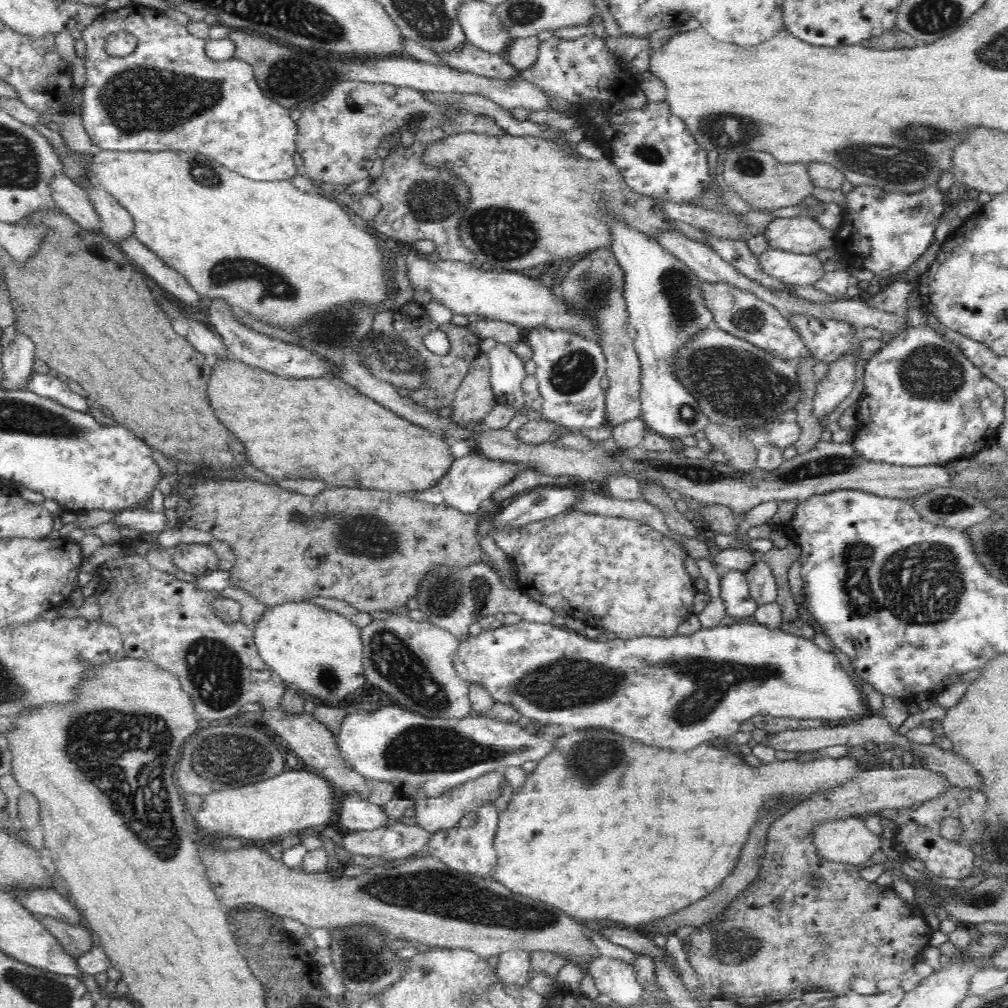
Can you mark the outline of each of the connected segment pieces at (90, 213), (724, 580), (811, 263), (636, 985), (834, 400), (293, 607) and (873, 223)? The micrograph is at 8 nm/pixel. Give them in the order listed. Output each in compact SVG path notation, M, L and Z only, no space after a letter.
M65 174L54 176L50 184L52 197L63 214L74 219L82 228L95 231L102 228L102 216L86 188L80 187Z
M723 569L720 581L720 598L726 610L726 616L746 622L759 608L750 594L750 585L746 573L738 569Z
M768 248L758 255L758 262L767 275L790 286L816 286L826 272L818 254L788 252L781 248Z
M594 954L590 962L583 967L586 974L590 974L594 979L596 990L603 995L608 995L613 1001L625 1007L638 1006L642 996L642 985L638 982L637 972L633 966L612 956L601 956Z
M847 355L836 363L829 364L826 376L816 385L812 402L812 414L820 426L836 408L850 396L856 380L856 356Z
M291 601L268 607L253 626L253 640L260 658L274 673L278 673L282 680L301 693L302 690L306 690L305 692L310 692L312 696L346 698L350 692L354 694L354 690L358 690L366 682L362 674L361 629L336 612L308 601L302 603Z
M937 184L926 188L918 194L902 194L883 191L881 188L856 186L846 194L848 204L836 233L834 249L837 256L844 258L843 264L848 269L865 269L872 271L876 277L892 276L908 266L912 266L935 241L935 230L941 214L944 212L944 193Z

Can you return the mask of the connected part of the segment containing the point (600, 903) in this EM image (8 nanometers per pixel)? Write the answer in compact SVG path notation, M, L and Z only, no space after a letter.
M588 730L565 734L554 739L556 750L550 752L537 762L536 768L528 774L520 792L513 794L506 810L499 816L495 848L498 853L498 869L494 881L502 883L515 893L548 903L566 913L568 916L580 920L613 920L626 926L643 925L651 920L662 918L698 902L710 894L717 886L730 876L736 868L738 854L748 840L752 824L759 820L759 810L772 796L800 795L805 798L816 791L825 791L843 781L850 780L860 771L864 771L865 764L855 764L846 757L828 758L799 763L790 761L772 761L759 766L749 766L726 750L722 744L718 746L700 744L694 752L666 752L662 748L648 748L644 744L634 744L634 740L626 740L624 736L610 734L610 731Z

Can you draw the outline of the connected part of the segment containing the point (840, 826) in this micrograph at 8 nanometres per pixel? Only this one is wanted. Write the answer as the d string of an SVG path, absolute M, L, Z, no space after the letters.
M858 817L838 820L818 828L814 843L819 855L837 867L870 865L872 854L882 847L881 837Z

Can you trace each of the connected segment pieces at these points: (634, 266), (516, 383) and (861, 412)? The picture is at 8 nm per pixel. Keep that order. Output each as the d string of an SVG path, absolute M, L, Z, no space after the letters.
M621 222L615 223L612 228L612 252L617 258L617 263L624 273L623 295L627 306L629 325L637 331L633 342L635 352L642 364L641 378L641 417L648 431L653 431L664 438L679 444L682 438L694 436L696 432L704 431L711 420L703 413L700 403L688 393L674 378L674 356L679 348L692 336L696 336L704 328L716 328L712 313L704 306L700 287L700 280L689 266L679 258L665 250L660 243L646 238L634 228L628 228Z
M497 342L488 352L491 365L490 382L494 388L498 404L512 406L518 414L526 414L528 407L521 388L527 377L526 363L516 354L513 344Z
M925 324L918 327L910 327L909 330L901 336L896 336L890 340L886 346L876 350L864 364L864 387L863 395L853 409L851 420L854 422L854 432L852 443L856 447L858 454L864 456L866 460L876 460L882 464L894 464L902 467L926 467L931 465L946 466L960 458L970 457L980 450L992 448L998 442L998 428L1004 422L1004 407L1006 398L1004 390L993 380L978 369L966 356L956 347L956 344L946 341L940 332L934 331L932 326Z

